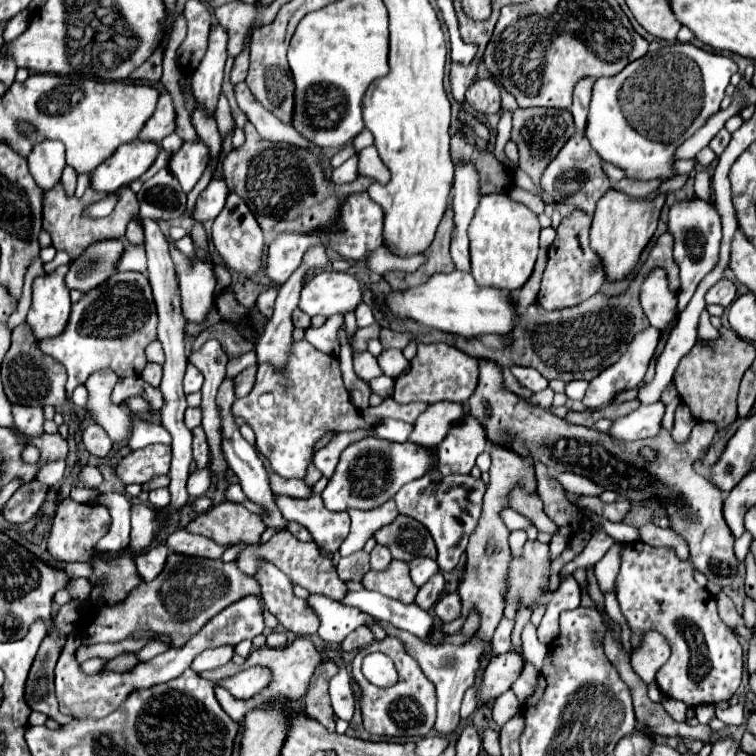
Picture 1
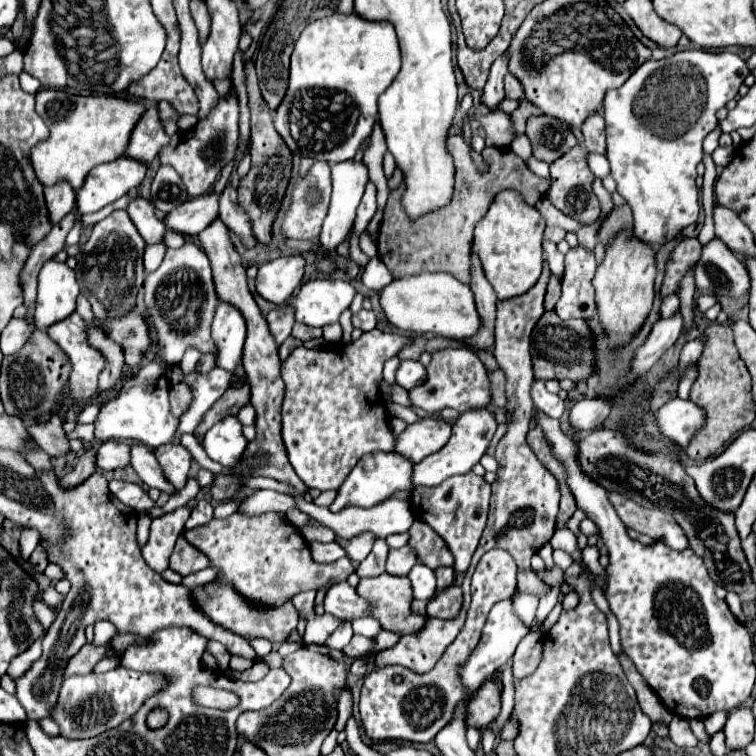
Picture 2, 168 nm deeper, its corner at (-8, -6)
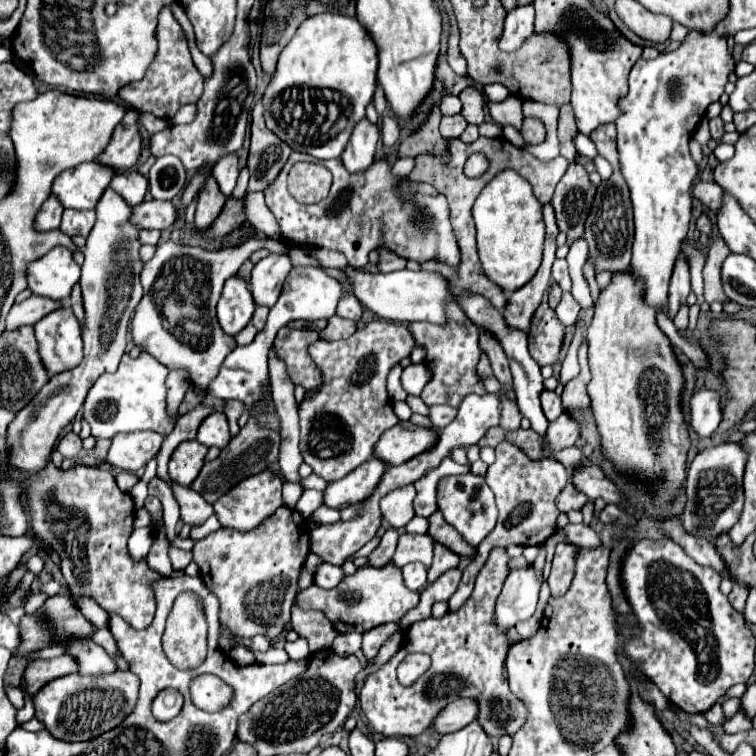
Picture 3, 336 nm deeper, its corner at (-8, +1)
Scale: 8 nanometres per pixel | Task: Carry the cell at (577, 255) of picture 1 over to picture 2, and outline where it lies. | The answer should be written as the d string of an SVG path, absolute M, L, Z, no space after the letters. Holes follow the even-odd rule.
M584 245L570 247L564 261L562 295L556 303L560 319L588 319L596 311L596 293L592 287L594 271L594 253Z

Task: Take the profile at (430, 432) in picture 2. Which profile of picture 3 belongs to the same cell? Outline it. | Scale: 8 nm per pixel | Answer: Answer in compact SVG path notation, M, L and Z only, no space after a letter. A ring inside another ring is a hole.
M398 422L380 436L374 448L374 458L380 458L388 466L398 466L422 454L436 438L438 436L432 430L414 426L412 422Z

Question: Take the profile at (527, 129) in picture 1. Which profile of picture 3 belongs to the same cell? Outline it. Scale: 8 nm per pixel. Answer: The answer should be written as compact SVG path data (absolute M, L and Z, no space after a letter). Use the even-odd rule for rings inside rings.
M524 118L520 134L522 134L526 144L540 144L546 138L544 124L540 120L534 120L534 118Z

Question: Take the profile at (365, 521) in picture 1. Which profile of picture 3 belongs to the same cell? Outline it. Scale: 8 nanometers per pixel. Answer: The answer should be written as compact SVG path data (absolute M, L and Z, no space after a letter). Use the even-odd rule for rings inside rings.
M414 484L402 486L402 488L386 494L380 500L384 520L392 528L404 528L414 518L414 498L416 498Z

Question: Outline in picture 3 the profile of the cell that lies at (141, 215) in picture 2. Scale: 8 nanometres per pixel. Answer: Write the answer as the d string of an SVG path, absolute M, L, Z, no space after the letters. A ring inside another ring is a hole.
M126 170L126 172L118 172L110 186L130 204L136 206L136 202L144 200L144 194L148 190L148 180L144 178L144 174L136 172L136 170Z

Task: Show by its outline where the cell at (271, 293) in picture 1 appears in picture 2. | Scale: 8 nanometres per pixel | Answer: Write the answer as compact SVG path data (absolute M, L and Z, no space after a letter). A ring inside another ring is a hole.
M288 303L272 309L268 315L266 315L266 321L270 325L270 333L274 335L276 339L276 345L280 347L282 341L290 335L292 331L292 325L294 325L294 311L288 307Z

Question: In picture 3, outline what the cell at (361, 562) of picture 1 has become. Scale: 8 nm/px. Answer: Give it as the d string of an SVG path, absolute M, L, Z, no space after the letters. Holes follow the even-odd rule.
M394 528L386 530L384 536L382 536L380 546L368 556L368 560L370 560L368 564L370 564L370 566L376 566L376 568L386 566L386 564L392 560L394 552L396 552L396 544L398 544L398 532L396 532Z

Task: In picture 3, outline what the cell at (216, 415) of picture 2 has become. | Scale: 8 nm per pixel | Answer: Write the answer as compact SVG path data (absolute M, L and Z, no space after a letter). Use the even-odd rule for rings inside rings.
M196 406L194 410L190 410L188 414L180 416L176 420L176 426L174 430L166 436L158 456L156 456L156 462L158 462L158 468L156 468L156 476L160 480L164 480L168 486L172 484L170 476L168 476L168 460L172 456L172 452L178 448L180 442L186 442L186 440L194 440L196 438L196 430L202 422L202 418L206 418L208 414L212 412L212 408L206 408L206 406Z

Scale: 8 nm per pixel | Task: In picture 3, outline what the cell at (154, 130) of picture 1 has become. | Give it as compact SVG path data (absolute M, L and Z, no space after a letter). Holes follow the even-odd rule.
M130 108L122 118L122 122L116 126L112 140L98 156L98 162L102 162L104 166L116 172L128 170L140 158L140 148L142 148L140 144L142 144L142 138L138 132L138 112Z

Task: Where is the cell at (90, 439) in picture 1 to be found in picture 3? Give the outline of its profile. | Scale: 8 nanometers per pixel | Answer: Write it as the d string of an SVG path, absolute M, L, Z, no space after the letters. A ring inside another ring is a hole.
M154 432L116 434L112 438L112 446L108 450L106 462L122 470L136 472L138 468L146 466L148 460L152 460L158 454L162 440L164 436L154 434Z

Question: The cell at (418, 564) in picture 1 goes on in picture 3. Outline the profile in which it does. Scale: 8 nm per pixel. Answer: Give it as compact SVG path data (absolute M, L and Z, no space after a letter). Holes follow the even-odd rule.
M408 564L402 568L402 576L404 576L404 584L410 590L420 592L426 586L426 568L420 564Z

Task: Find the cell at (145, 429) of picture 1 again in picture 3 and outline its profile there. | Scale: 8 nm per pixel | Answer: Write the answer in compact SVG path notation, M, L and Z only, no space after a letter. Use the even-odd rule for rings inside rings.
M144 352L138 358L130 358L128 354L124 354L118 370L114 374L100 376L84 400L82 418L90 424L92 436L112 438L118 432L136 430L152 430L168 436L174 428L174 422L166 414L166 376L168 368L164 368L152 354Z

